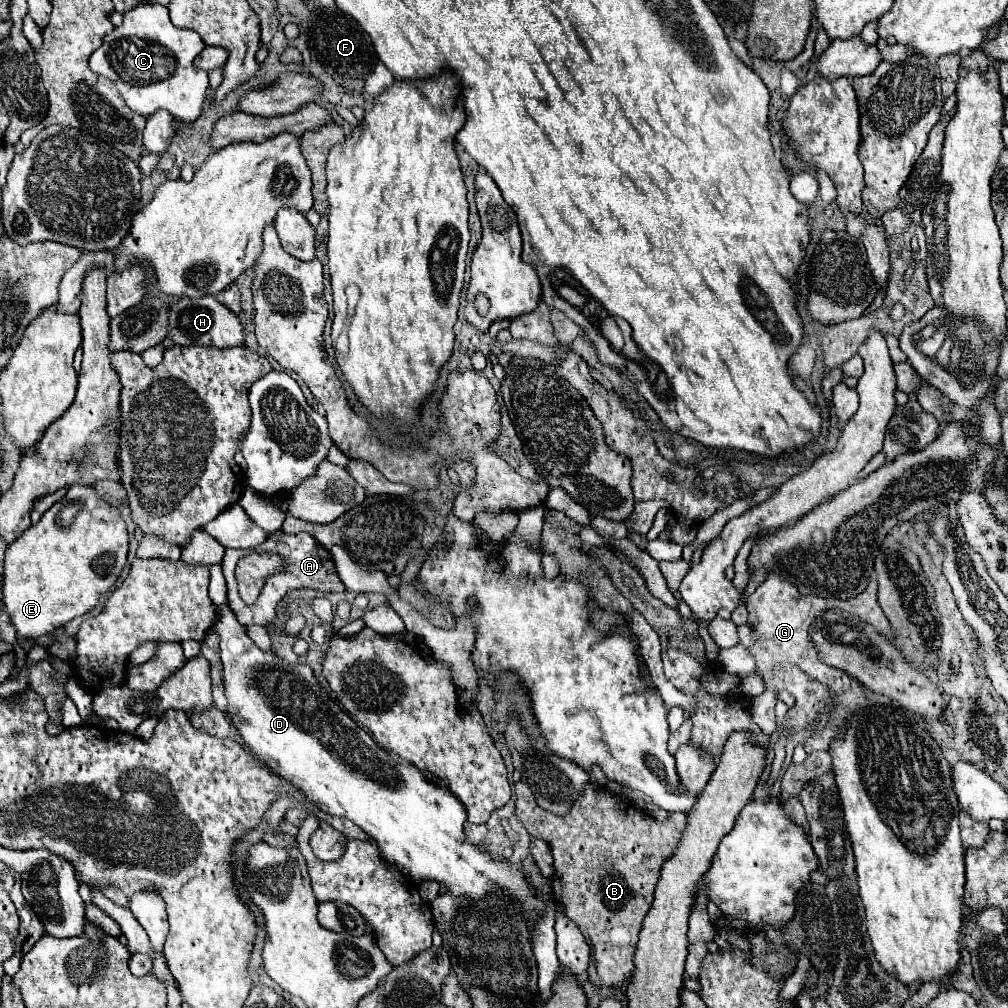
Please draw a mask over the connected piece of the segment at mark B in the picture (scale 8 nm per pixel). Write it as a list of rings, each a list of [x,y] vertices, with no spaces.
[[[522,781],[516,785],[516,817],[524,823],[528,833],[532,837],[544,839],[554,855],[554,875],[552,875],[552,891],[558,903],[562,903],[564,913],[580,927],[582,935],[588,937],[592,959],[596,963],[598,977],[602,985],[618,987],[618,983],[628,985],[634,973],[634,951],[638,943],[638,933],[642,929],[642,921],[646,913],[652,907],[654,901],[654,889],[660,877],[660,869],[666,863],[670,855],[674,855],[674,849],[680,843],[682,831],[686,829],[686,815],[684,813],[670,813],[666,821],[656,821],[648,813],[640,811],[632,805],[630,799],[624,799],[620,795],[614,795],[608,787],[588,783],[584,787],[584,795],[572,803],[568,815],[558,817],[550,811],[544,811],[530,787]]]

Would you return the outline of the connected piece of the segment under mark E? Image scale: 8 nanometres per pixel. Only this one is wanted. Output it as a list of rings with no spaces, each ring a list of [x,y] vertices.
[[[72,485],[66,497],[52,505],[36,525],[30,525],[14,543],[6,549],[4,559],[4,605],[10,621],[16,625],[18,637],[48,635],[64,623],[80,617],[96,607],[100,595],[104,595],[120,577],[128,555],[128,527],[120,511],[108,505],[94,487]]]

